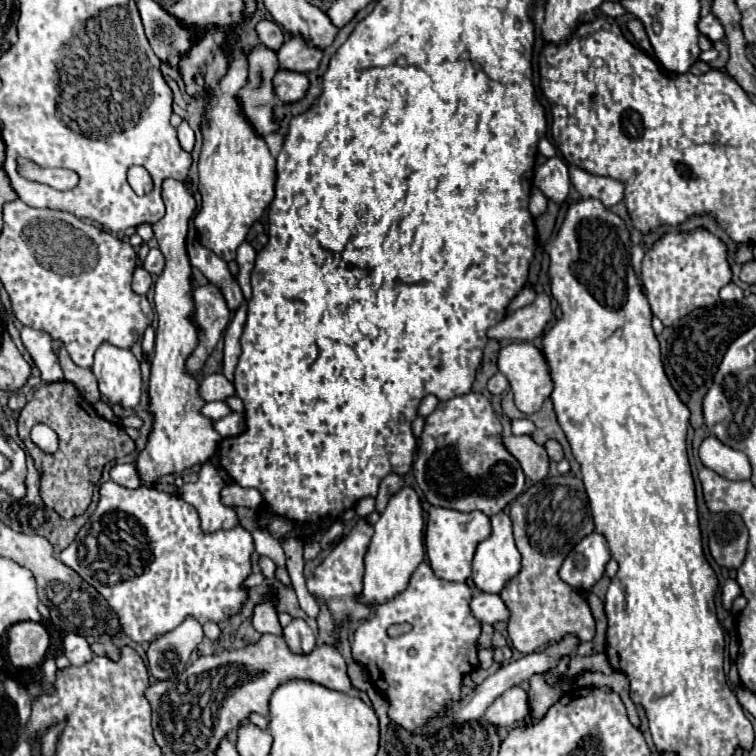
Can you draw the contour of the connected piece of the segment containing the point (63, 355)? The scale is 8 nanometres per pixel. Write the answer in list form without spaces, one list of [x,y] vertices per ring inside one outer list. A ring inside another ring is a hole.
[[[54,340],[54,350],[56,350],[56,356],[58,356],[60,366],[62,366],[62,370],[64,370],[64,380],[72,382],[72,384],[80,390],[80,394],[82,394],[90,404],[98,402],[98,400],[100,400],[100,392],[98,392],[94,374],[92,374],[88,368],[76,366],[60,340]]]

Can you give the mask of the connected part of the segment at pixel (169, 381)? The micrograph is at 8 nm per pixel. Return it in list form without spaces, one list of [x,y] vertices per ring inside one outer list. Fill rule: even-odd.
[[[166,178],[162,182],[162,200],[166,204],[166,214],[160,218],[154,228],[154,236],[158,240],[158,248],[166,256],[166,268],[156,280],[156,312],[158,312],[158,328],[156,328],[156,346],[150,366],[150,382],[148,382],[148,412],[152,418],[152,432],[146,440],[144,450],[136,456],[136,470],[140,474],[140,482],[152,486],[156,478],[166,474],[180,474],[194,464],[202,464],[214,456],[220,434],[214,430],[210,418],[200,414],[204,400],[198,396],[198,380],[194,376],[184,374],[184,362],[188,354],[196,346],[196,326],[192,324],[192,290],[190,290],[190,260],[186,254],[186,232],[188,222],[194,216],[196,202],[188,188],[174,180]]]

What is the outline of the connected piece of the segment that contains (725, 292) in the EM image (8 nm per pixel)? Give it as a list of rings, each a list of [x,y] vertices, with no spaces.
[[[733,282],[723,287],[719,293],[719,298],[722,302],[738,301],[743,297],[743,291]]]

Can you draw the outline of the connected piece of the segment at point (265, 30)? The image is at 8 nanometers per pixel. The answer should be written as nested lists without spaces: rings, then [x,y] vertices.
[[[260,20],[258,24],[258,36],[260,36],[260,42],[272,50],[278,50],[284,42],[284,34],[282,34],[282,28],[272,22],[272,20]]]

